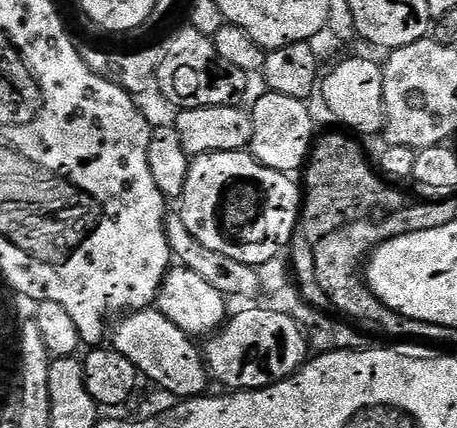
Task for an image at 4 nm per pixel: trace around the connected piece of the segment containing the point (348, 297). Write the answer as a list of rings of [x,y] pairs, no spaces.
[[[370,221],[350,227],[341,233],[333,233],[314,244],[316,280],[320,280],[320,288],[324,288],[330,306],[339,315],[345,316],[355,323],[371,322],[372,325],[379,326],[380,329],[387,330],[390,334],[399,332],[400,324],[402,324],[401,315],[388,309],[367,286],[365,277],[359,276],[359,274],[374,249],[380,244],[392,240],[394,236],[395,231],[389,221]]]

